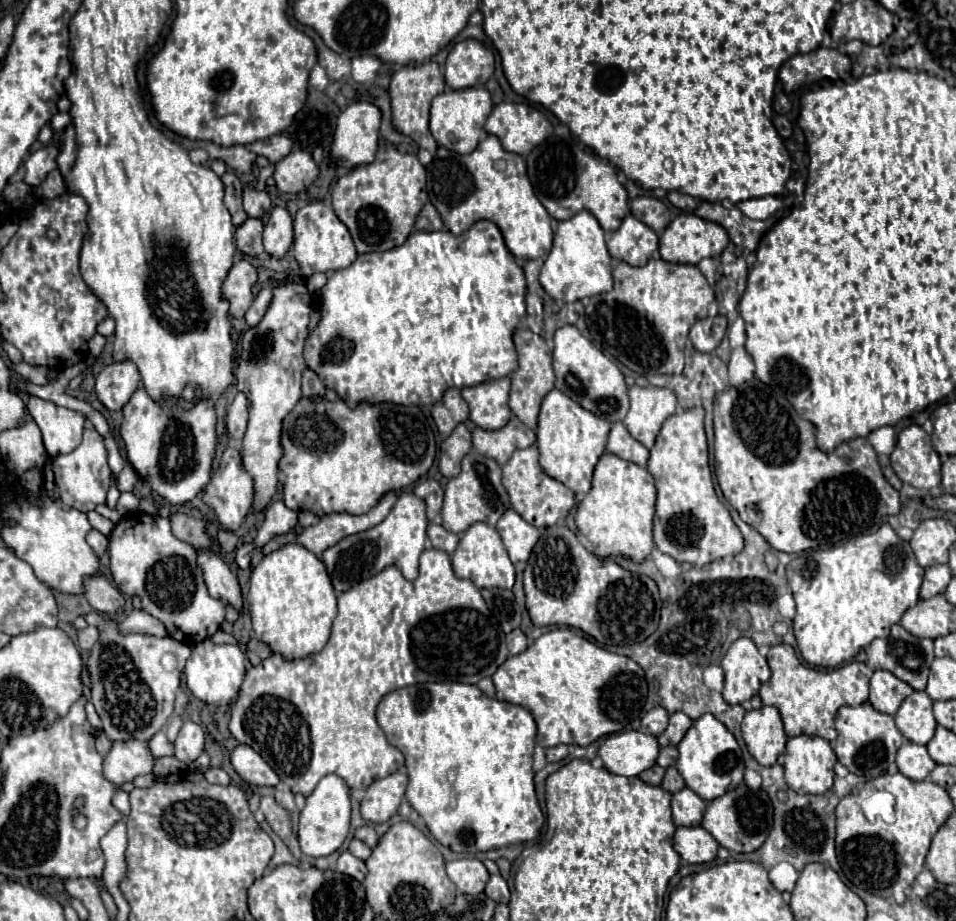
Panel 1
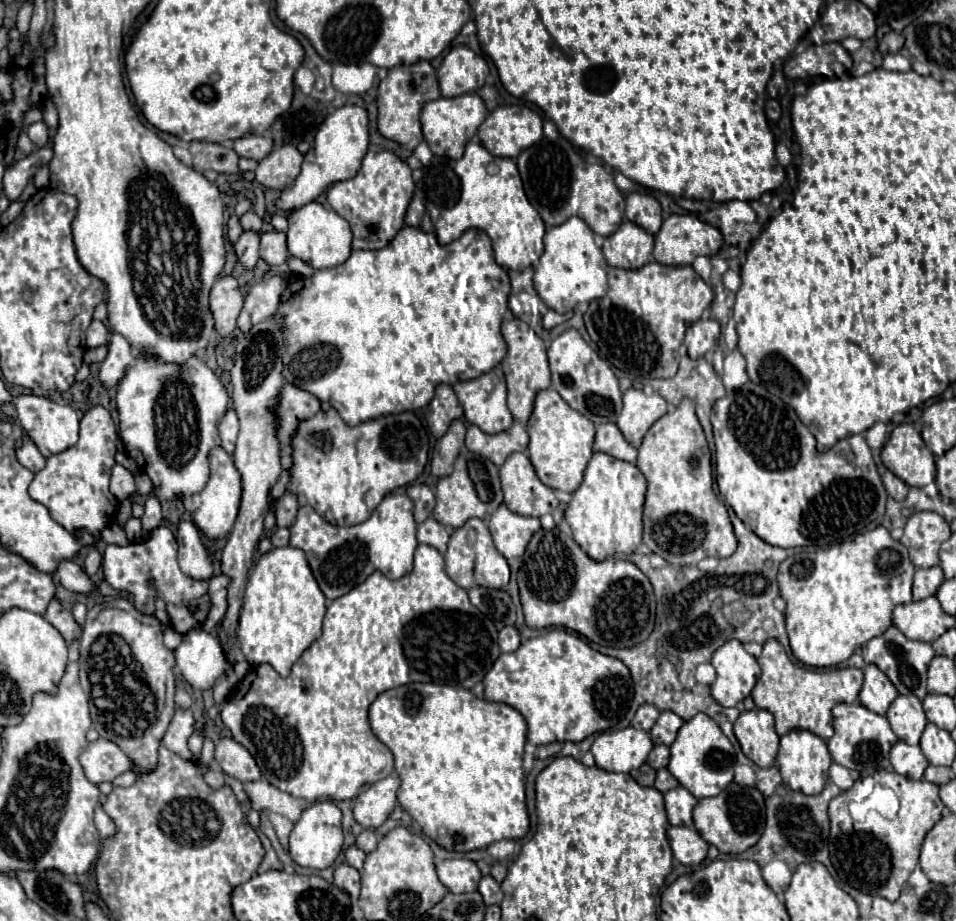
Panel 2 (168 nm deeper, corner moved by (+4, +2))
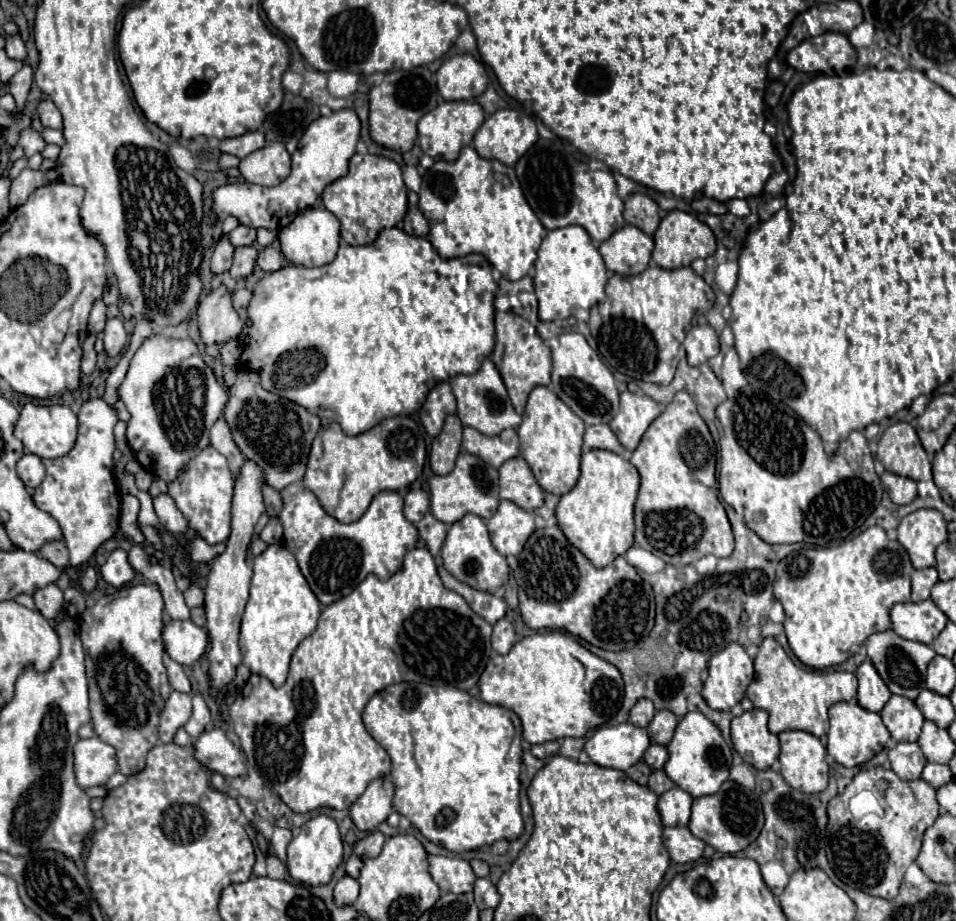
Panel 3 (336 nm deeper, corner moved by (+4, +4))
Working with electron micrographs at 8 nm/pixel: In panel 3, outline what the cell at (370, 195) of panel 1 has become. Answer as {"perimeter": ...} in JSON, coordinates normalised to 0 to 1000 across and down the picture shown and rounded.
{"perimeter":[[[370,168],[364,188],[345,199],[337,210],[339,225],[356,240],[356,257],[364,266],[385,266],[404,246],[414,246],[425,233],[425,203],[421,183],[395,168]]]}

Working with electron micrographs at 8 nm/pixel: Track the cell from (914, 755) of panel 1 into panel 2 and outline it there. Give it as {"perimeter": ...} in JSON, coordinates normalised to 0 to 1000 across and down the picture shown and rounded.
{"perimeter":[[[939,805],[931,815],[931,828],[937,839],[950,844],[950,846],[964,846],[967,835],[971,833],[971,826],[960,809],[950,809],[946,805]]]}

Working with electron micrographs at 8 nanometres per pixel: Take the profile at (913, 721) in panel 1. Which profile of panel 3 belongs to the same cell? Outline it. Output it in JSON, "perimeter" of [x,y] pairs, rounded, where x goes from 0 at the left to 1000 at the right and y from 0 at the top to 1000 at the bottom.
{"perimeter":[[[933,755],[921,772],[925,787],[935,805],[958,805],[967,785],[967,776],[956,761],[941,755]]]}

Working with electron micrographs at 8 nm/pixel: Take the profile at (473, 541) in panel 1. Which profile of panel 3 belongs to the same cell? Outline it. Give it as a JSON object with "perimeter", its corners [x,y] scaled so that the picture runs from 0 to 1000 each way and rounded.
{"perimeter":[[[490,557],[481,566],[473,568],[460,600],[462,600],[467,620],[471,624],[475,624],[479,631],[492,635],[494,640],[500,640],[506,644],[519,644],[531,631],[533,620],[531,620],[529,605],[517,596],[517,592],[513,590],[513,583],[510,583],[508,568],[500,559]]]}

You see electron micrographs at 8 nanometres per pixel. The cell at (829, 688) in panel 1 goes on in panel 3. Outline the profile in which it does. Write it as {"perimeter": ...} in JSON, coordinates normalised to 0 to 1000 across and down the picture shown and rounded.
{"perimeter":[[[801,692],[789,713],[789,739],[785,742],[780,755],[791,770],[799,770],[803,774],[805,796],[814,798],[824,792],[835,792],[860,800],[866,794],[866,768],[877,761],[893,759],[895,748],[897,737],[893,731],[837,726],[828,720],[810,692]]]}

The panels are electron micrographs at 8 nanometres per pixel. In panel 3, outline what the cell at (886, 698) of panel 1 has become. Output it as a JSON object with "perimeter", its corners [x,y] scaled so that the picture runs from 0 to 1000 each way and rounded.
{"perimeter":[[[906,716],[897,726],[895,726],[895,735],[897,735],[897,763],[900,768],[918,774],[927,761],[931,759],[931,750],[927,746],[927,742],[921,737],[918,729],[912,724],[912,718]]]}

